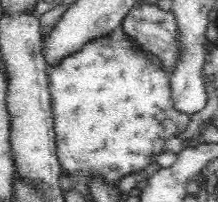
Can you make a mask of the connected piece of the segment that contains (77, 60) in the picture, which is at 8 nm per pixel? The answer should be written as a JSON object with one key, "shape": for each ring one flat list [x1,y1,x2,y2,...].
{"shape":[[105,35,99,38,94,38,91,42,85,43,81,50,67,56,61,62,50,69,48,74,48,86,50,91,51,109,54,119,54,132,56,133,56,149,57,158,61,165,60,171,65,171,67,175,73,177,81,177,82,180,89,182,89,177,101,175,106,184,110,186,117,185,121,178,124,178,129,173,137,173,142,171,146,166,153,164,155,158,165,150,165,140,179,136,183,131,187,130,187,126,191,121,191,116,179,113,175,109,171,99,171,84,169,74,164,72,163,67,152,62,152,56,148,54,144,48,132,42,127,35,121,40,113,40,110,35]]}

